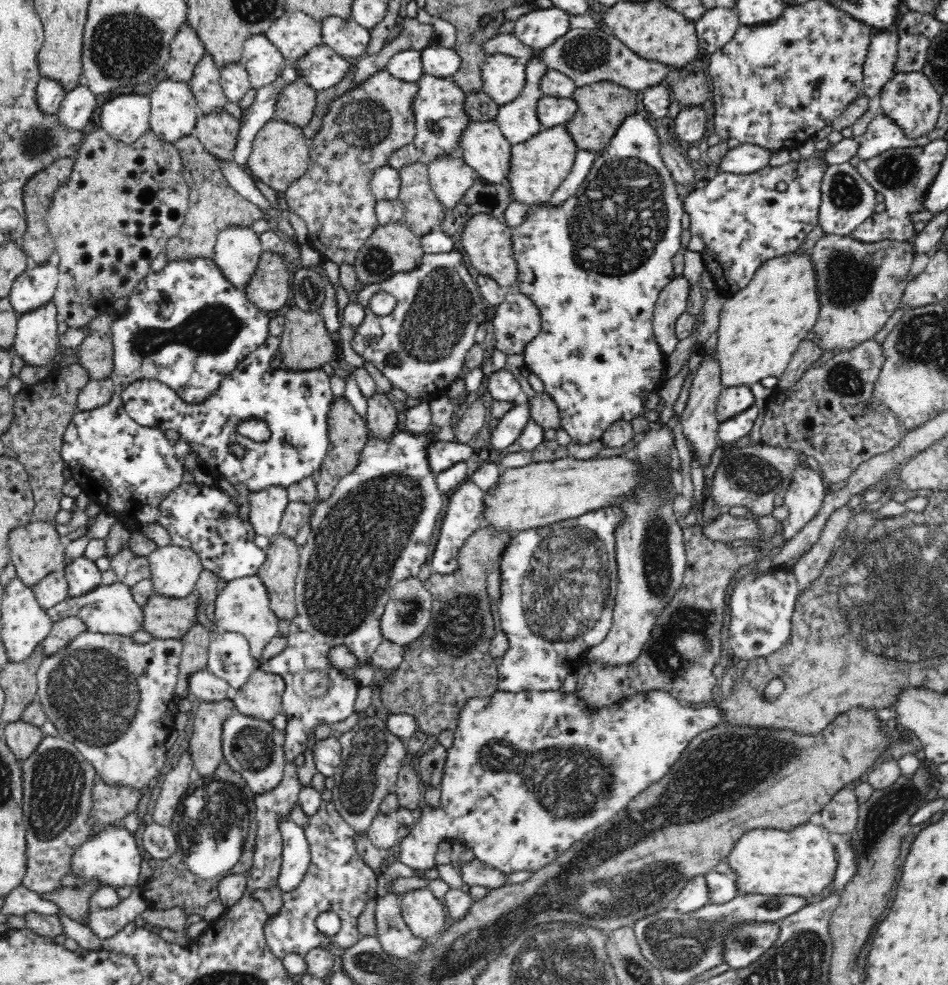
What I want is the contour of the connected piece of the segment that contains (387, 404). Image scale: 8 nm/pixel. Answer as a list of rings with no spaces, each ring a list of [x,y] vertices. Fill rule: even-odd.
[[[376,390],[367,398],[365,411],[367,413],[367,427],[372,435],[385,439],[397,430],[396,416],[398,416],[398,411],[384,391],[378,392]]]

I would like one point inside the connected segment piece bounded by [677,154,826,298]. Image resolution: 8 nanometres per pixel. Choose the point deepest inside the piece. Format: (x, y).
(743, 221)

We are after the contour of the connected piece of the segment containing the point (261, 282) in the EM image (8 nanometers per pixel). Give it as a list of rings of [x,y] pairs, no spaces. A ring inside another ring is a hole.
[[[264,251],[244,288],[247,299],[263,312],[282,312],[291,302],[290,274],[278,253]]]

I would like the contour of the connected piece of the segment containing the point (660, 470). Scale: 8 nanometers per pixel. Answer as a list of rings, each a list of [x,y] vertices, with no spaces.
[[[660,418],[648,425],[648,429],[632,438],[632,446],[626,453],[630,462],[637,466],[635,474],[635,491],[631,497],[618,495],[615,500],[616,506],[621,510],[621,521],[615,526],[615,554],[618,572],[618,584],[616,587],[616,598],[613,607],[613,624],[606,639],[598,646],[588,650],[589,661],[600,661],[610,665],[621,665],[633,661],[641,651],[644,643],[650,638],[650,632],[656,624],[658,613],[671,602],[672,596],[678,592],[683,582],[686,571],[687,552],[683,539],[684,524],[678,520],[674,504],[680,493],[678,476],[675,472],[674,456],[672,450],[676,448],[674,443],[673,429],[668,427]]]

